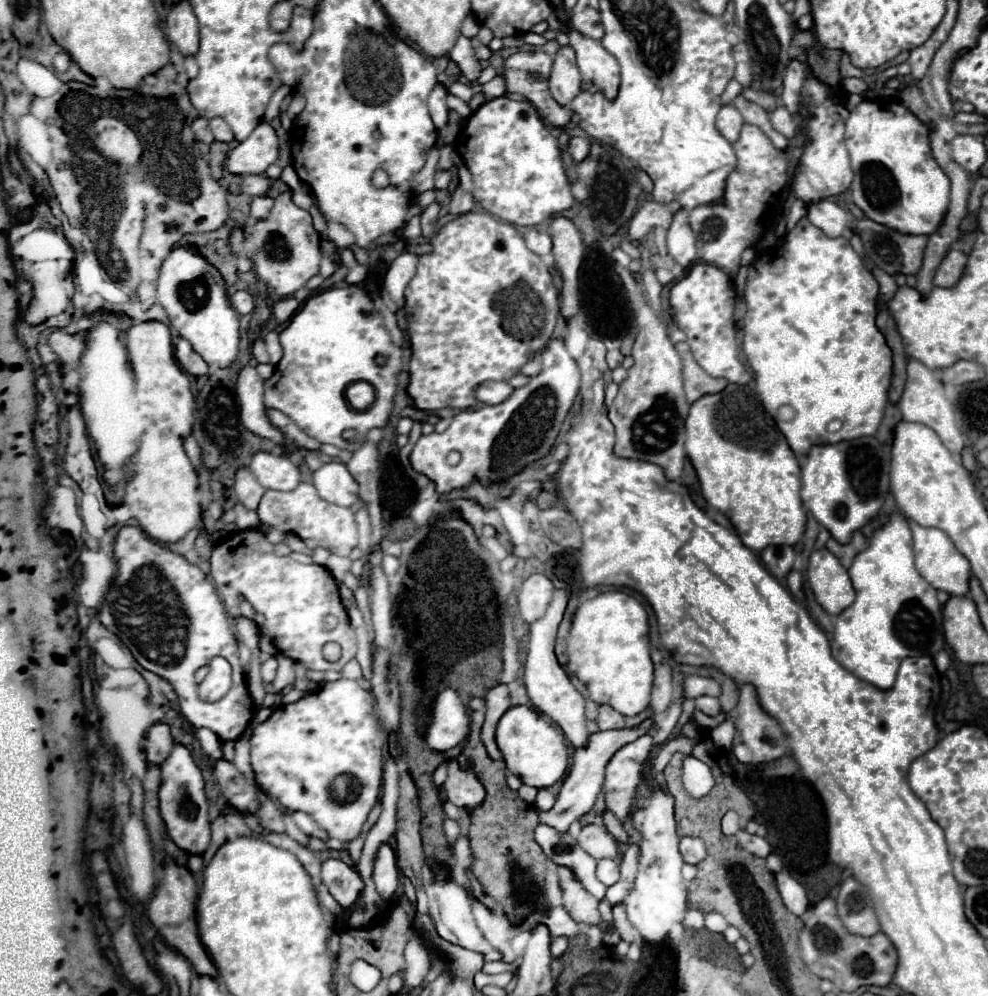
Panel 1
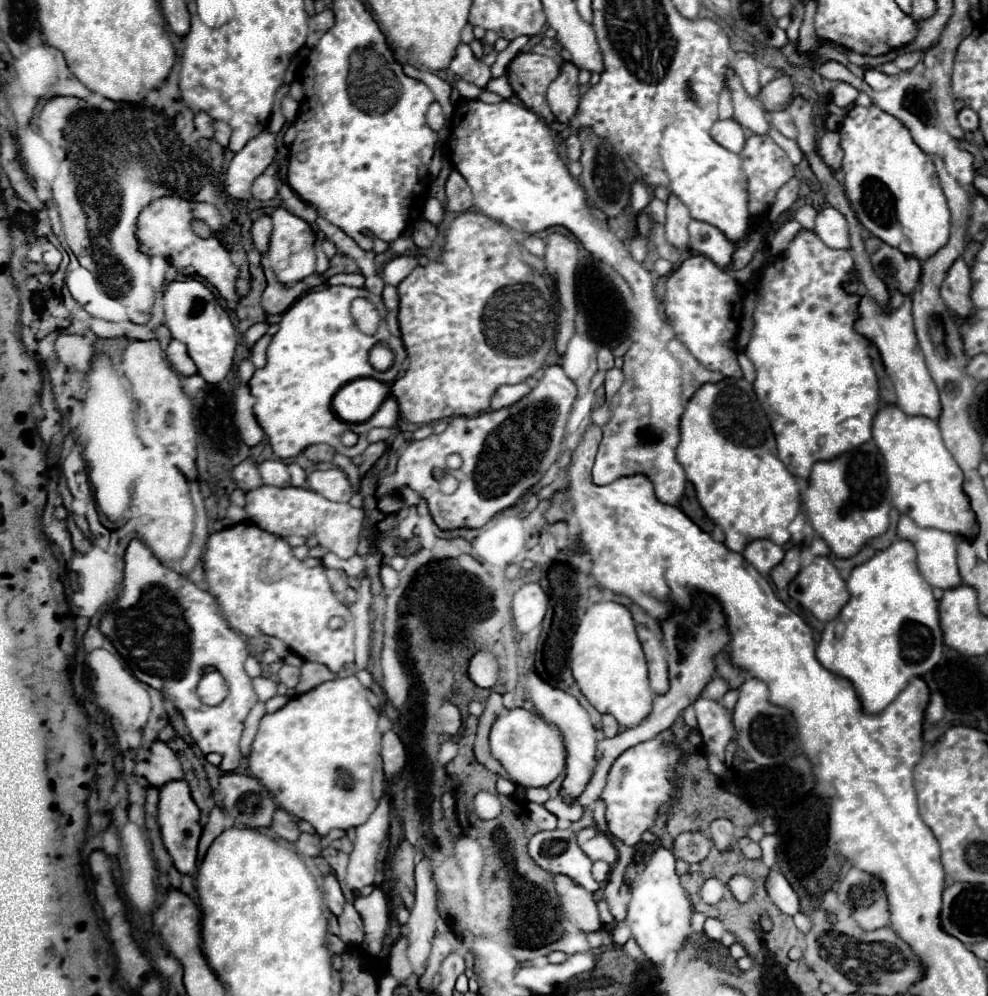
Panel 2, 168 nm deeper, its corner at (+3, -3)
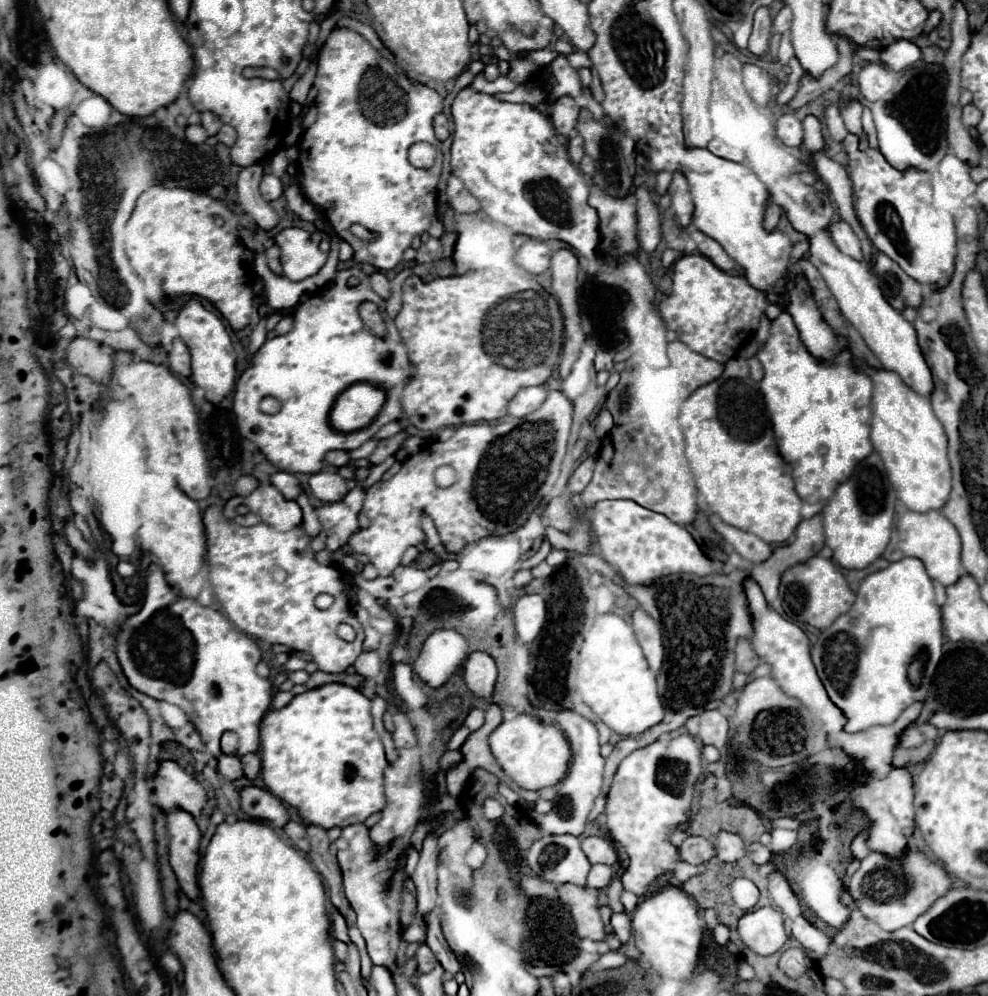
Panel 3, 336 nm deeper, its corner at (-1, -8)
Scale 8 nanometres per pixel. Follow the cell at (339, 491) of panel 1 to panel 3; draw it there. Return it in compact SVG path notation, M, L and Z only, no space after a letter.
M316 472L308 480L312 494L322 502L338 502L348 494L346 480L336 472Z

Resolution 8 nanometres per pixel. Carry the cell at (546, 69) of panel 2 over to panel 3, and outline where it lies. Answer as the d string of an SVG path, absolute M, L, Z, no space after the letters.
M560 54L550 66L544 68L544 72L548 74L548 90L550 90L548 102L554 102L560 96L576 98L582 94L584 90L582 80L578 76L578 70L568 64L566 54Z

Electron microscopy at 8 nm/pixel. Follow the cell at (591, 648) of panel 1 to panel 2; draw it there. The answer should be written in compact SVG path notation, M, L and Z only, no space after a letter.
M600 601L586 609L572 639L570 669L586 699L600 713L614 715L622 727L638 725L652 711L654 693L648 685L646 657L628 607L616 601Z

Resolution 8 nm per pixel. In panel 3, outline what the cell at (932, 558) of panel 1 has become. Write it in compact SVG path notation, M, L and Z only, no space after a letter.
M900 510L896 516L896 530L904 556L916 556L924 560L924 568L932 580L950 586L964 574L960 564L960 536L956 532L956 526L940 510L930 510L922 514Z

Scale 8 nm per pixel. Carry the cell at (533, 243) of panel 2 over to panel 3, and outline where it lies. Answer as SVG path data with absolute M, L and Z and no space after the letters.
M528 238L514 254L514 262L530 274L542 274L550 268L552 250L542 240Z

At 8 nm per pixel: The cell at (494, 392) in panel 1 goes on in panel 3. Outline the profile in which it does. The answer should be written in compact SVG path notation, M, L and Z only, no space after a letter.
M532 386L532 388L522 388L514 400L508 406L508 414L516 418L524 418L528 412L534 412L540 408L540 404L546 400L548 390L544 386Z

